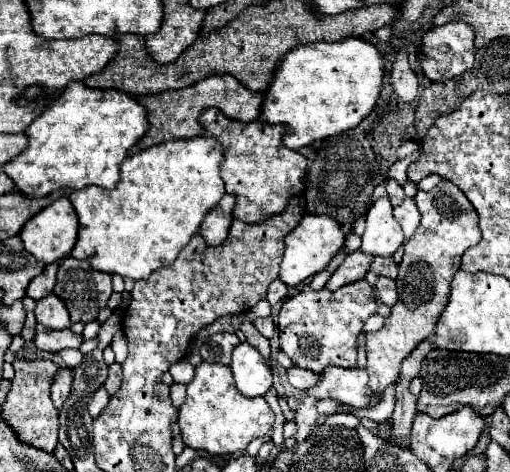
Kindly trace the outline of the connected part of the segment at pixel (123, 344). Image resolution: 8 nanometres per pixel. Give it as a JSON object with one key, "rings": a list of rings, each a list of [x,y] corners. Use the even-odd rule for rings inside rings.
{"rings":[[[119,331],[119,333],[113,337],[111,349],[113,349],[113,353],[115,353],[115,361],[117,361],[117,363],[123,363],[125,357],[127,357],[127,341],[125,341],[123,331]]]}

